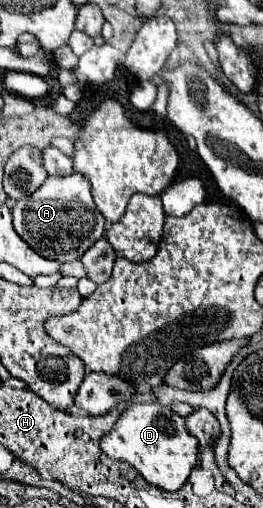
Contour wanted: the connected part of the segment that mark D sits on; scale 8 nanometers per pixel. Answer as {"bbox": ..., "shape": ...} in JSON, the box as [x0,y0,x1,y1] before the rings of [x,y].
{"bbox":[100,403,198,491],"shape":[[[134,403],[124,409],[114,427],[102,435],[100,449],[110,459],[132,465],[150,485],[166,491],[178,491],[188,481],[198,457],[198,441],[188,435],[184,419],[160,403]]]}

